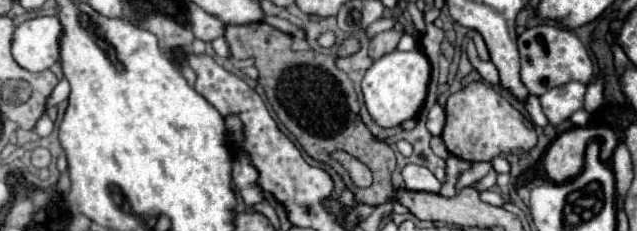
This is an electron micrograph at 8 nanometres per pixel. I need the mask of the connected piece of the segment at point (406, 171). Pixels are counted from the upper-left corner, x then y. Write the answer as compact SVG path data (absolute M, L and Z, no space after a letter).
M406 165L402 169L402 179L408 191L428 191L428 193L440 191L440 181L422 165Z

